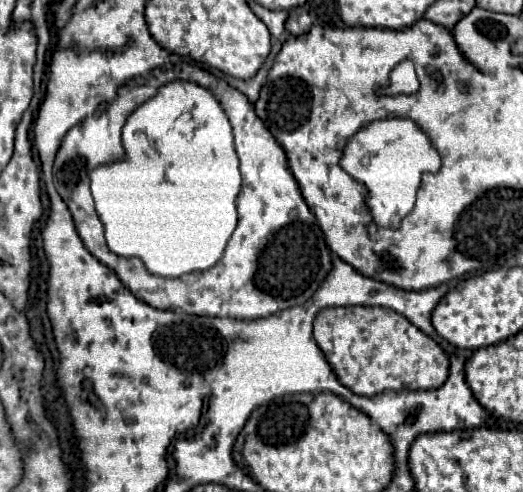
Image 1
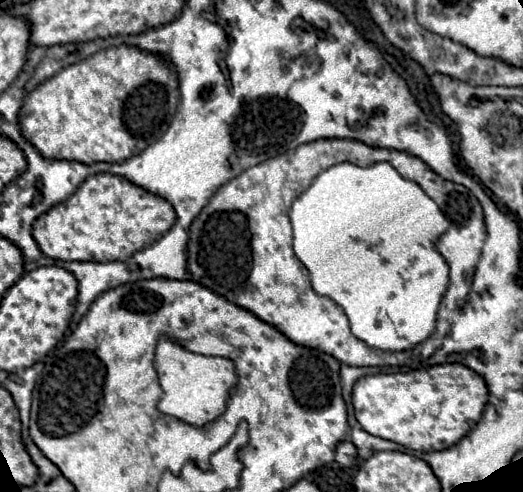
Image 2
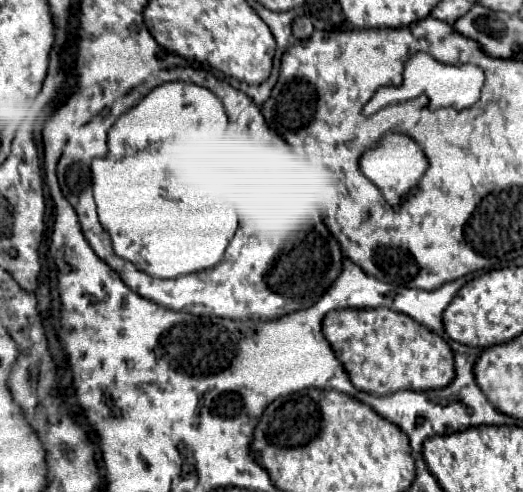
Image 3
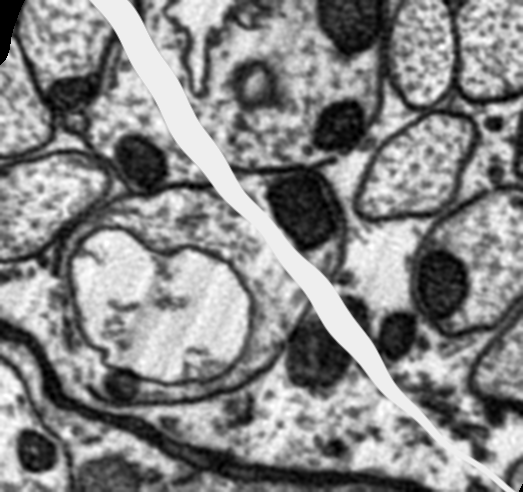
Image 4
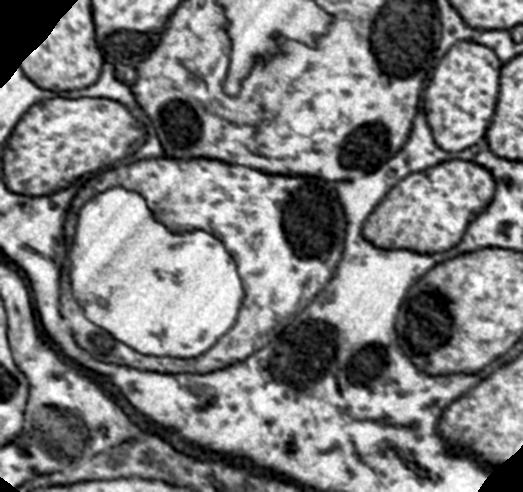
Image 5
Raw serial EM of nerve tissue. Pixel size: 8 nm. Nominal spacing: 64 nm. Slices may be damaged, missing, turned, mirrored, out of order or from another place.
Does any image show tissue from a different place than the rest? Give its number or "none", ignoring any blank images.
none

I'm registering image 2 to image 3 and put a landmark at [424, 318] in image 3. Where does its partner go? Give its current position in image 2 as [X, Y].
[85, 271]

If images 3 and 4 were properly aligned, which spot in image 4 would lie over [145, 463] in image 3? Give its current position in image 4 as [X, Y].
[404, 447]

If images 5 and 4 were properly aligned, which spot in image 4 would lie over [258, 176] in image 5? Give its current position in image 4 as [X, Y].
[247, 173]

